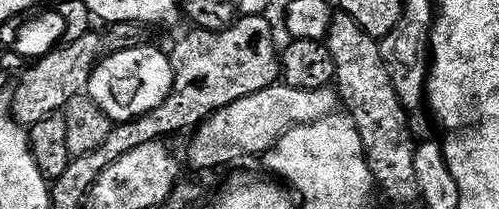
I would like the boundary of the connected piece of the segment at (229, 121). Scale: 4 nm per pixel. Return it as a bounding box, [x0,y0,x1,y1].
[188,81,338,171]

